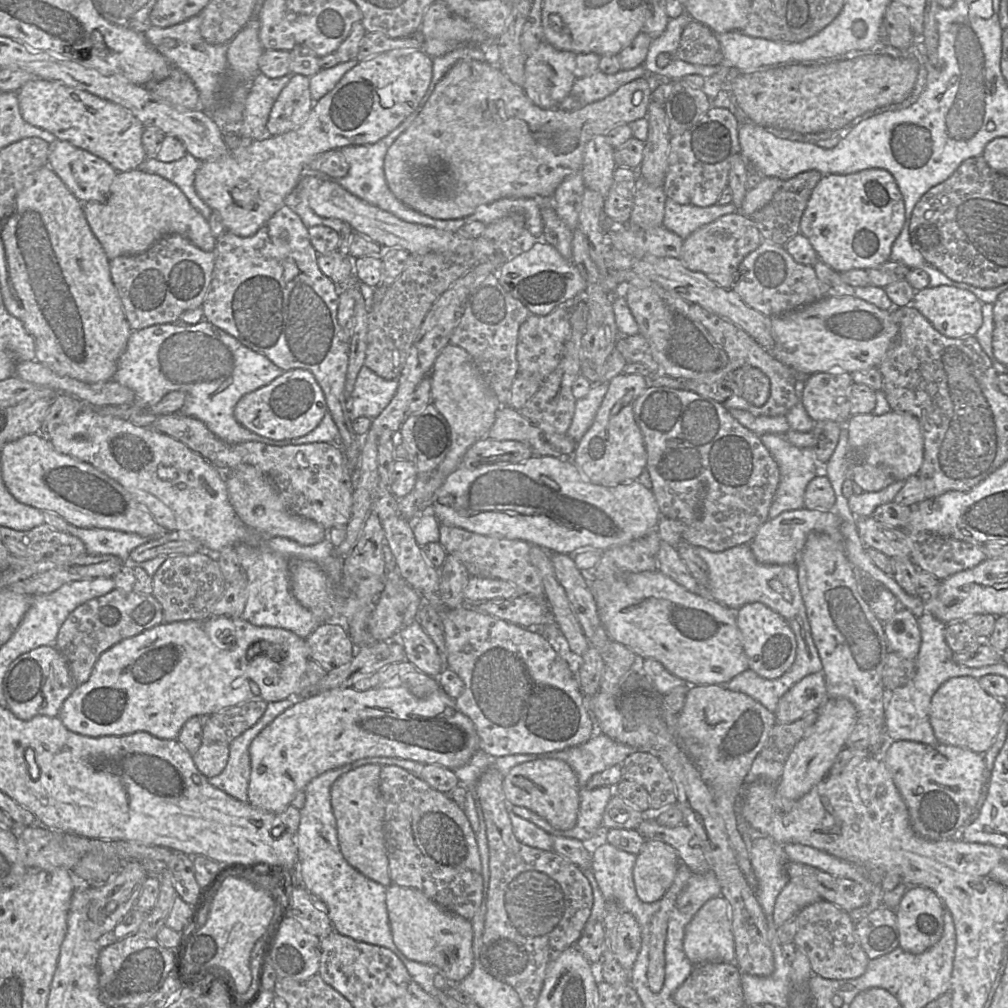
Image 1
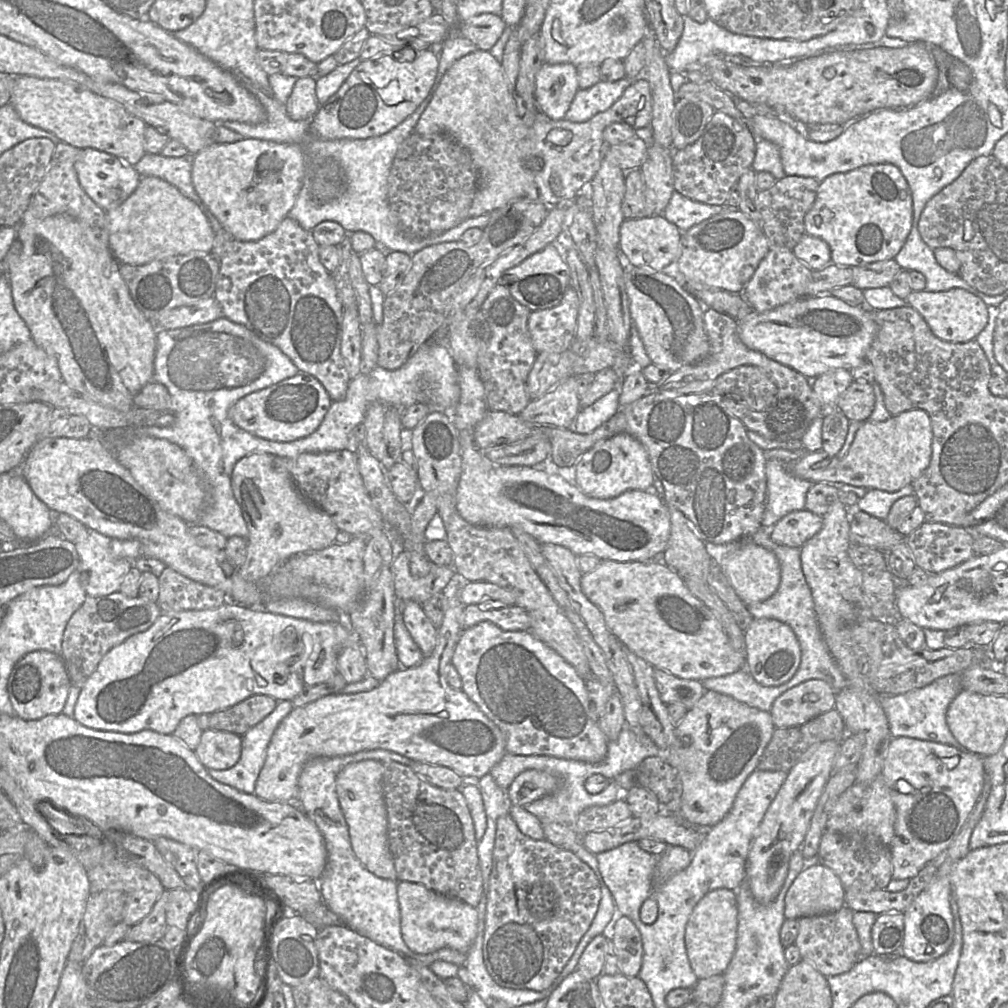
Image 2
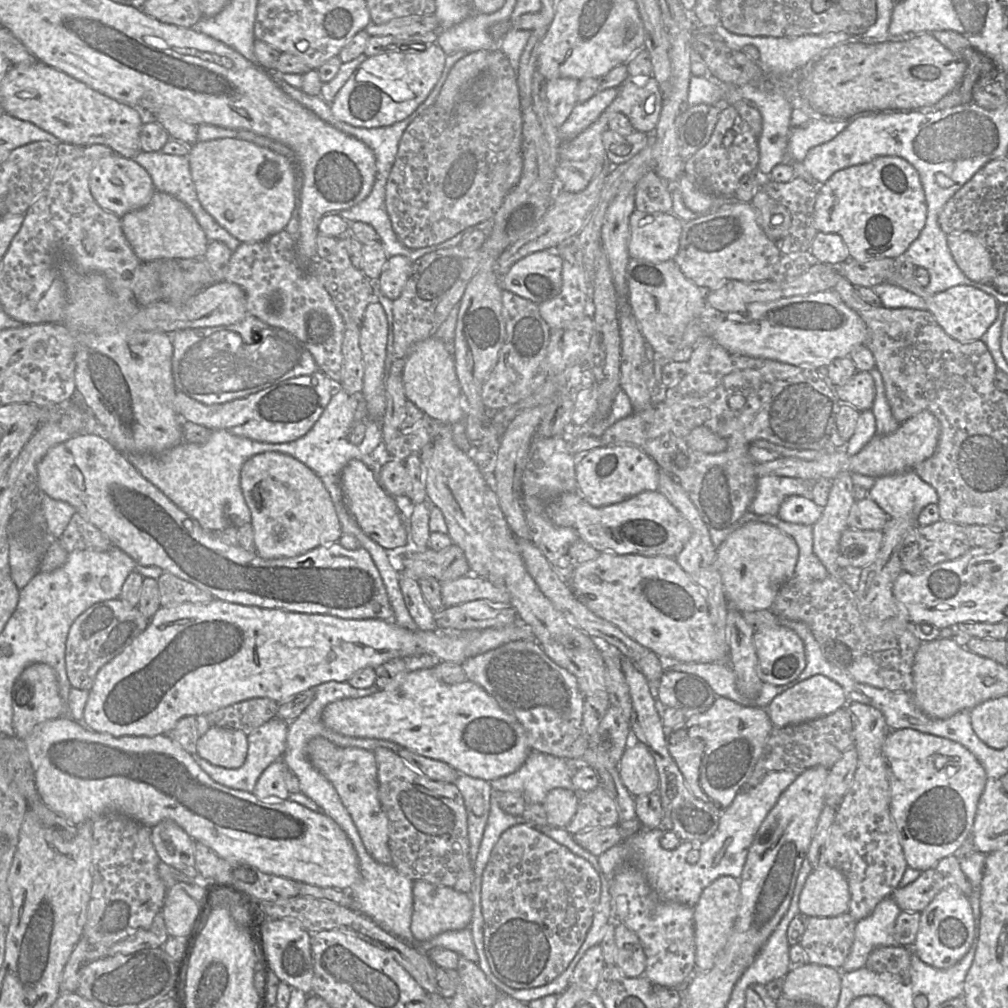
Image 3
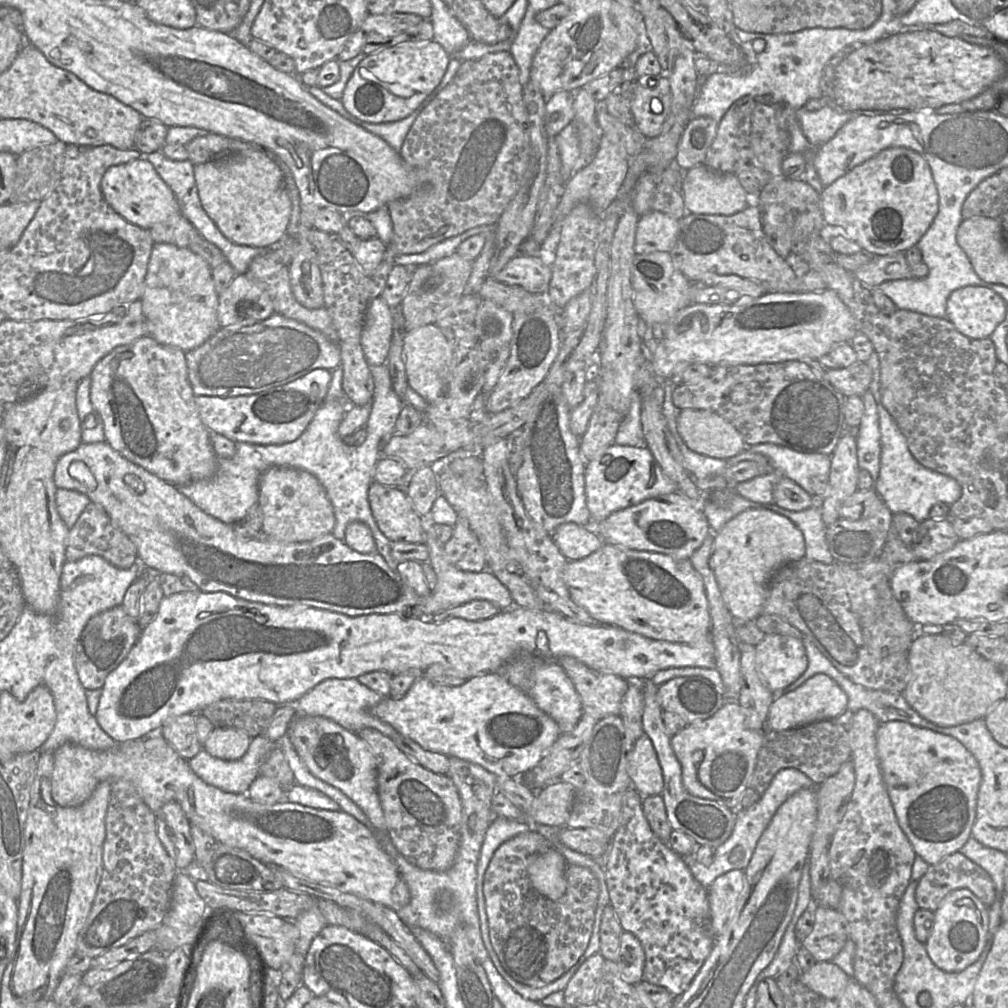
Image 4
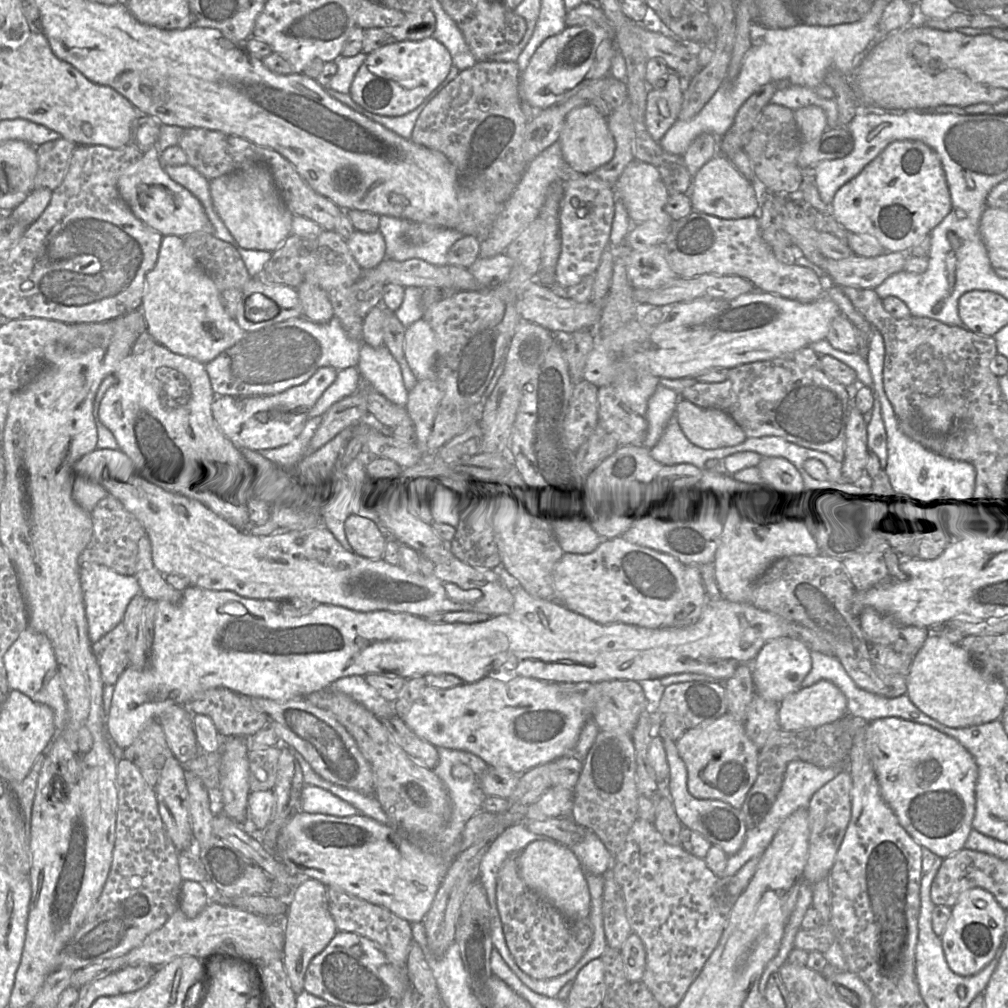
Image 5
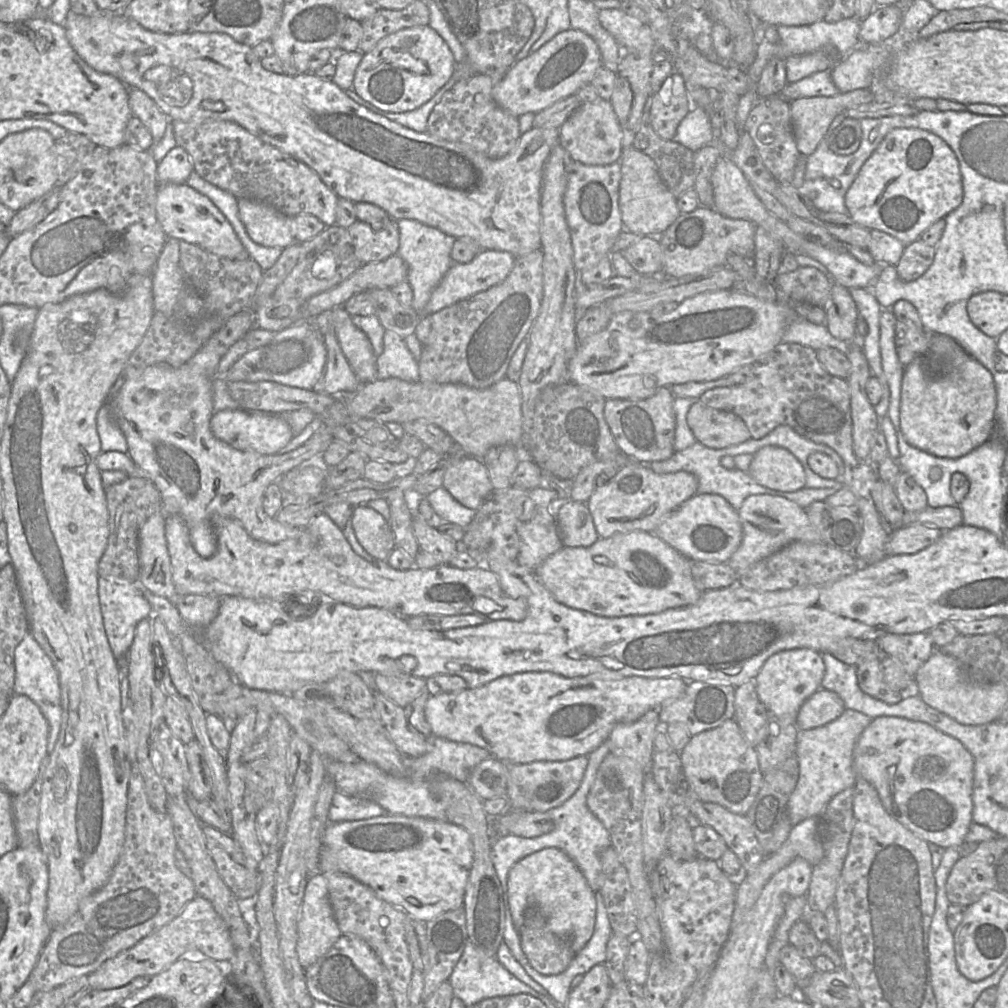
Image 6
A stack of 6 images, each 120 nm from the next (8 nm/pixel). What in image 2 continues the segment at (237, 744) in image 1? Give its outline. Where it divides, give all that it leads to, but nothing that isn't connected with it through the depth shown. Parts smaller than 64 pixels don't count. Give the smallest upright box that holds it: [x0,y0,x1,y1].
[208,701,293,794]

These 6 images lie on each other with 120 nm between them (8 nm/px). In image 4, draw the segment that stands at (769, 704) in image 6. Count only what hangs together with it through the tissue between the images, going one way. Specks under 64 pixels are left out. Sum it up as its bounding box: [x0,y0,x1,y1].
[755,634,808,691]

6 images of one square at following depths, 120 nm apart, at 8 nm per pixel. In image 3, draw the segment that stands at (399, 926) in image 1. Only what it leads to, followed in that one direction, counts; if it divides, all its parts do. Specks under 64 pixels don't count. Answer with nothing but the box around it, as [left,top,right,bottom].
[411,881,473,941]

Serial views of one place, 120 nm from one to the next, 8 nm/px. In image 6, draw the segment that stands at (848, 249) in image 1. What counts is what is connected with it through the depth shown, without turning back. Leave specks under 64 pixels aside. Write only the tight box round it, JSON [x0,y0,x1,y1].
[845,128,963,245]

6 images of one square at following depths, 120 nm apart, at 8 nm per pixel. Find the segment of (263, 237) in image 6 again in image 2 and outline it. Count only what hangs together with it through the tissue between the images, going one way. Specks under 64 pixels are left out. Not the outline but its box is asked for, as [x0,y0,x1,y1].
[192,138,305,242]

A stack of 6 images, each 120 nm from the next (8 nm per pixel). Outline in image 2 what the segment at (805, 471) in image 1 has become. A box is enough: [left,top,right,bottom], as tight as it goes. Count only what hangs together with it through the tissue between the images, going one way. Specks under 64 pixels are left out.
[762,459,813,527]

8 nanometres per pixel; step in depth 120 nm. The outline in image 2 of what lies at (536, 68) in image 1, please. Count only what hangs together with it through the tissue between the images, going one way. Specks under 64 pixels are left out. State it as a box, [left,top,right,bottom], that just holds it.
[535,62,578,120]

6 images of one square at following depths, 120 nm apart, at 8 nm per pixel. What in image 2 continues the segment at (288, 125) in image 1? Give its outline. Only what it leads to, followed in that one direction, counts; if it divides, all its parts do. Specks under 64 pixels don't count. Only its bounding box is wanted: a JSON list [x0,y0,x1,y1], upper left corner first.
[285,77,320,121]

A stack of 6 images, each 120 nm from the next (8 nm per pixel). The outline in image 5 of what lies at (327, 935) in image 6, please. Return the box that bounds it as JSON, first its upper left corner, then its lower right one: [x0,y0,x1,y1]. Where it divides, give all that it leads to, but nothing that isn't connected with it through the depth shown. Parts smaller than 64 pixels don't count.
[283,878,337,995]

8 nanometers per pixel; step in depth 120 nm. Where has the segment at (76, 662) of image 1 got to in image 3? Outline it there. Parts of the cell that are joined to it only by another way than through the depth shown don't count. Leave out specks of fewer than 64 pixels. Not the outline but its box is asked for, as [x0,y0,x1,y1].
[65,598,150,691]

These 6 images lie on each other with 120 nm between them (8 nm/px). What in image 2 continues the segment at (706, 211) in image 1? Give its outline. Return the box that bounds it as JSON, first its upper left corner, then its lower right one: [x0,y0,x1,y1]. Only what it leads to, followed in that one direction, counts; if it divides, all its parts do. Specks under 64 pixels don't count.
[662,190,735,232]

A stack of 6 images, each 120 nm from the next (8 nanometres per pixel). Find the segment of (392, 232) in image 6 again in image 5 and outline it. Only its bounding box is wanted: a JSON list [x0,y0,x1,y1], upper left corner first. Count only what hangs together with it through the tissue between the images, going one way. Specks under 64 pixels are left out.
[347,230,386,271]

